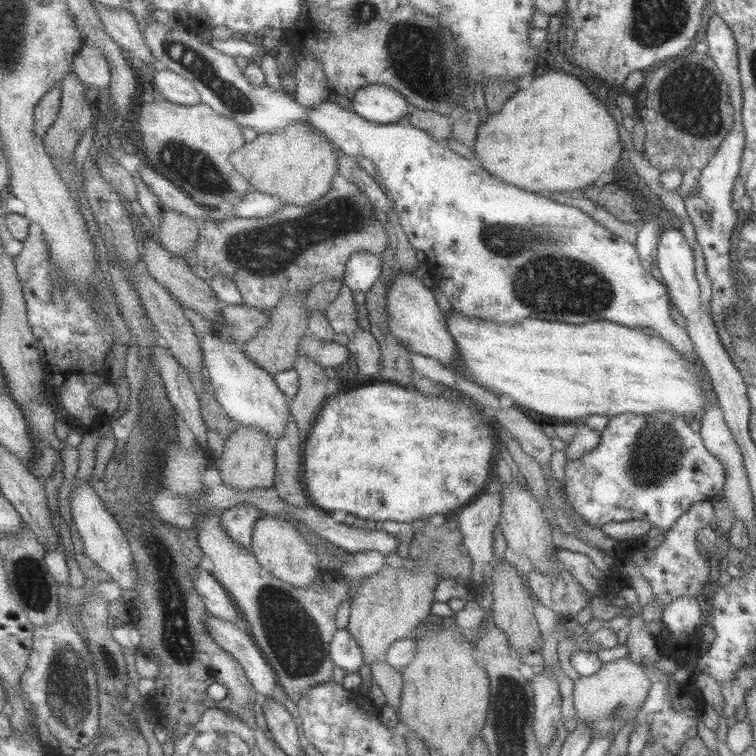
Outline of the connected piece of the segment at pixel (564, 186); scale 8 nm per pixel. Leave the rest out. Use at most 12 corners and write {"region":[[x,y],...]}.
{"region":[[535,75],[475,160],[544,197],[616,171],[617,123],[578,77]]}

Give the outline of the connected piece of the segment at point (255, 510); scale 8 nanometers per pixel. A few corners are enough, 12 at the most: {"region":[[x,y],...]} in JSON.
{"region":[[253,504],[222,512],[224,526],[253,550],[257,522],[265,516]]}

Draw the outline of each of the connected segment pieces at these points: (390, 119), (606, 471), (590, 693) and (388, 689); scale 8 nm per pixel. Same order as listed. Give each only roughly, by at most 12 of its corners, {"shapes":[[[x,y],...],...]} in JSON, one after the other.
{"shapes":[[[384,84],[360,89],[352,108],[379,124],[408,121],[412,104]],[[609,416],[565,465],[593,527],[670,530],[721,494],[722,463],[689,419]],[[628,658],[575,680],[579,724],[593,739],[638,714],[651,680]],[[388,662],[374,663],[374,681],[399,719],[405,674]]]}

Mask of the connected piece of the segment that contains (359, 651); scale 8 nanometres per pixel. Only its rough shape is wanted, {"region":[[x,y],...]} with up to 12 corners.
{"region":[[347,629],[333,640],[332,659],[347,674],[366,665],[364,649]]}

